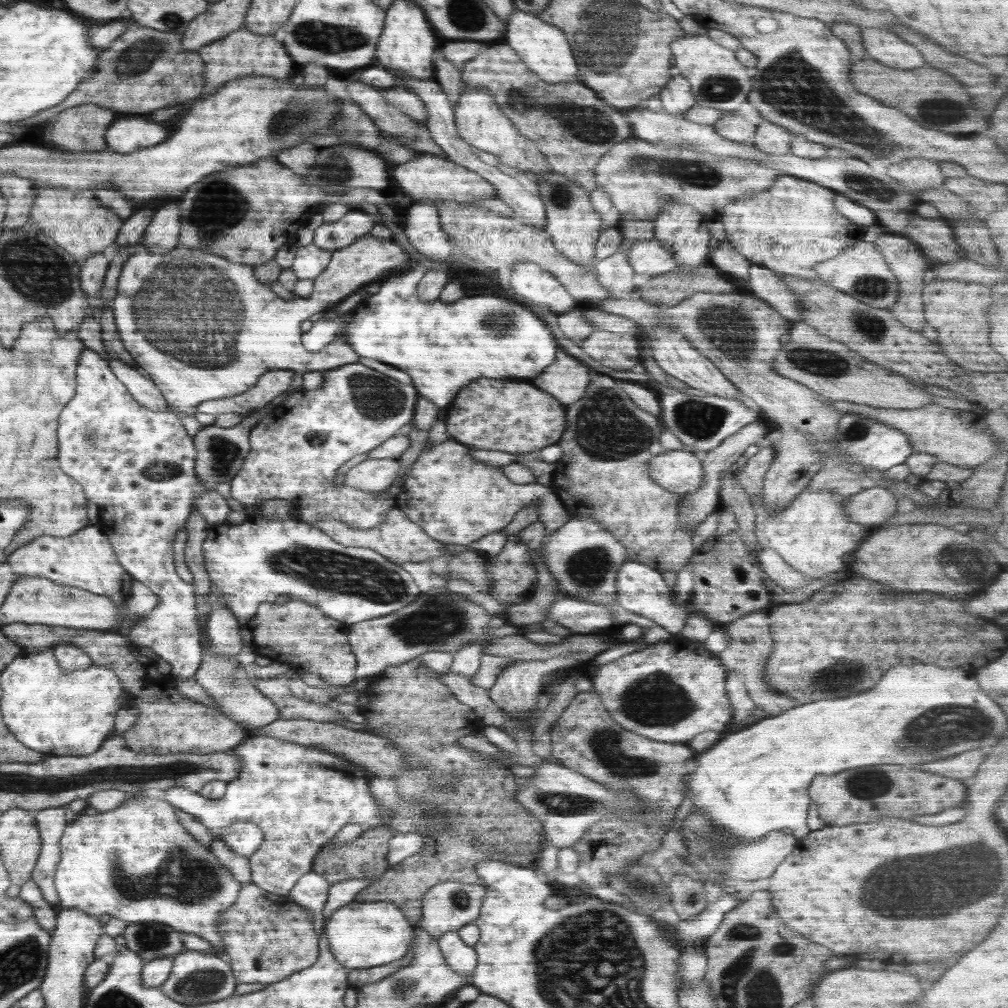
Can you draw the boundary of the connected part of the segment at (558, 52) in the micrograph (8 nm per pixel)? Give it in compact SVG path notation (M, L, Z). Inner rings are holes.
M516 10L506 23L504 38L508 46L526 63L526 67L540 76L540 80L548 84L562 84L562 82L576 82L579 80L578 64L574 60L574 53L566 40L566 35L560 28L542 22L540 18Z

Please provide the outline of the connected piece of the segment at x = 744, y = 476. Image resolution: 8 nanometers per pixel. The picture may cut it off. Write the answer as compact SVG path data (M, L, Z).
M759 448L758 452L747 460L742 471L734 471L734 480L740 484L740 488L749 498L762 494L764 477L775 457L772 448Z

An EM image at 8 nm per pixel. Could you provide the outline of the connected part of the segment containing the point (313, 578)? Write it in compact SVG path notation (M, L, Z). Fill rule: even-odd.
M297 518L245 520L240 524L231 523L231 526L218 526L214 530L210 528L201 549L214 591L225 597L227 609L236 617L240 627L246 626L262 602L282 594L291 601L298 599L316 606L326 616L349 627L374 616L392 614L412 604L421 592L410 573L385 556L374 550L339 544L318 527Z

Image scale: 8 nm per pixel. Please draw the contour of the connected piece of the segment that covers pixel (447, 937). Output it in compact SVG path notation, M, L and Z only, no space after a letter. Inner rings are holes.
M450 930L438 937L439 949L442 951L445 963L464 978L463 986L470 985L470 976L478 962L474 947L468 946L459 936L458 931Z

